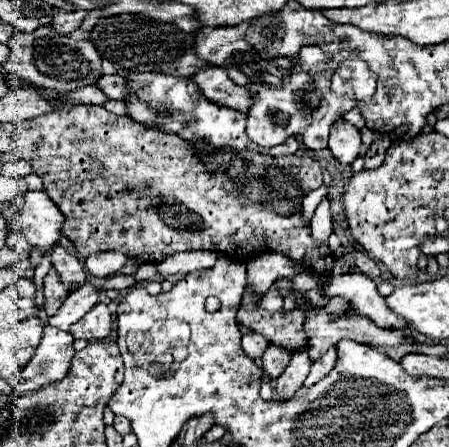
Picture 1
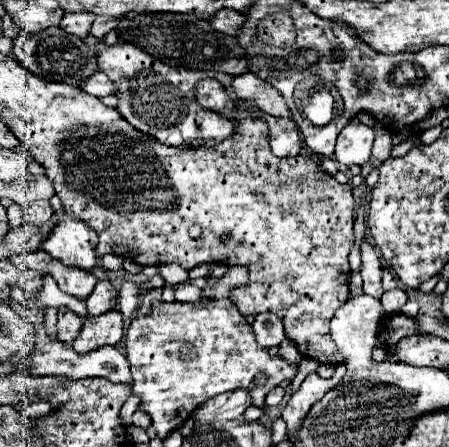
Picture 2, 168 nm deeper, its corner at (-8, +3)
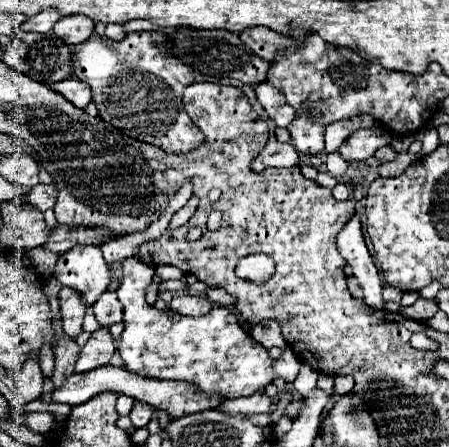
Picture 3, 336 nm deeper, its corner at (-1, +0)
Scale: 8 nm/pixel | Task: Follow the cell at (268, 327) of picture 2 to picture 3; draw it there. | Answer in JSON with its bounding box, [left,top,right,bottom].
[251,321,287,349]

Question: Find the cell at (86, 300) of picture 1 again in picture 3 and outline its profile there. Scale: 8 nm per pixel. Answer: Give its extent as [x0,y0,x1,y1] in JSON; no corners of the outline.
[93,291,123,327]

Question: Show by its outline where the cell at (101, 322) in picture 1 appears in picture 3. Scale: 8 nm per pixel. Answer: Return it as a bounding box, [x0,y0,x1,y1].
[75,327,115,373]

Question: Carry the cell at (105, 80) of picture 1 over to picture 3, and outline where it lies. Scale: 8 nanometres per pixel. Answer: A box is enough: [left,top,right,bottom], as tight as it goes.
[51,77,91,109]

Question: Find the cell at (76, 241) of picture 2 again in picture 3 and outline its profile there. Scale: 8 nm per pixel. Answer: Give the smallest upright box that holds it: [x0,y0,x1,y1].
[55,245,111,307]

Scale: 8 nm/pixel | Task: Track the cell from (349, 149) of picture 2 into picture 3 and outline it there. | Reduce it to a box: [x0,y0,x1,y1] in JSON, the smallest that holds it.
[339,129,391,161]

